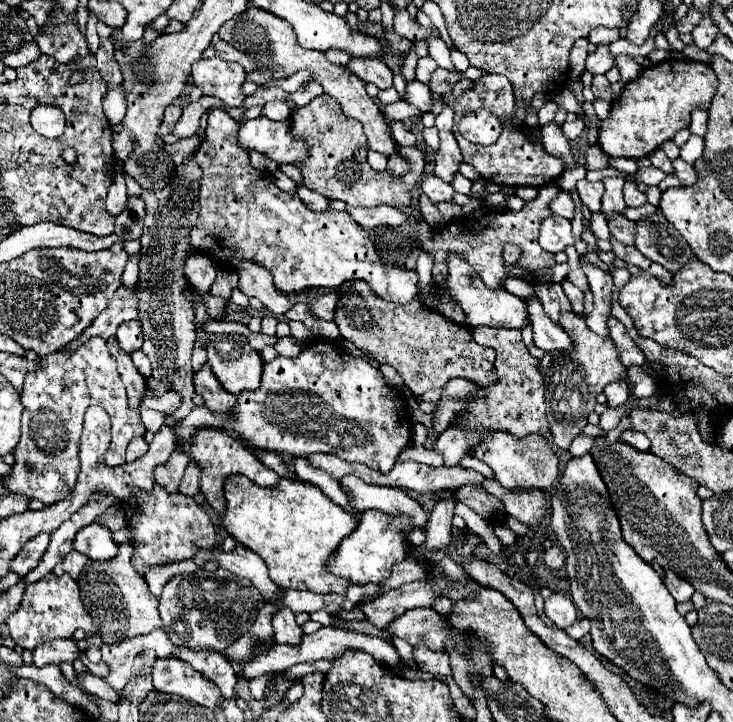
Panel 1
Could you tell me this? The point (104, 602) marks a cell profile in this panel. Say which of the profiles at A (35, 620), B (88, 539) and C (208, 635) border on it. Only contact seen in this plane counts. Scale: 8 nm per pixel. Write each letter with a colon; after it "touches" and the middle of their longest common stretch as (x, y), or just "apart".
A: touches (85, 608)
B: touches (106, 559)
C: touches (159, 613)

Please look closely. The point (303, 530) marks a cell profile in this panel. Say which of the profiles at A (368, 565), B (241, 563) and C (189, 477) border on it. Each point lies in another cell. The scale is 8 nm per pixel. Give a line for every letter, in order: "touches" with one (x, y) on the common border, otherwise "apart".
A: touches (336, 549)
B: touches (263, 561)
C: apart

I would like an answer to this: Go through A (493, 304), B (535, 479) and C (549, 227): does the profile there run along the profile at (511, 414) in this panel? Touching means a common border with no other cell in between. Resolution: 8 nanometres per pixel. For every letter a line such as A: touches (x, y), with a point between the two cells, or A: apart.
A: touches (497, 327)
B: touches (507, 433)
C: apart

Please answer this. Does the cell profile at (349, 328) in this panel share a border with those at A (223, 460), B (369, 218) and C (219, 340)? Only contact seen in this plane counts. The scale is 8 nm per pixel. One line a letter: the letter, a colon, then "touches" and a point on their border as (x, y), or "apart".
A: apart
B: apart
C: apart

